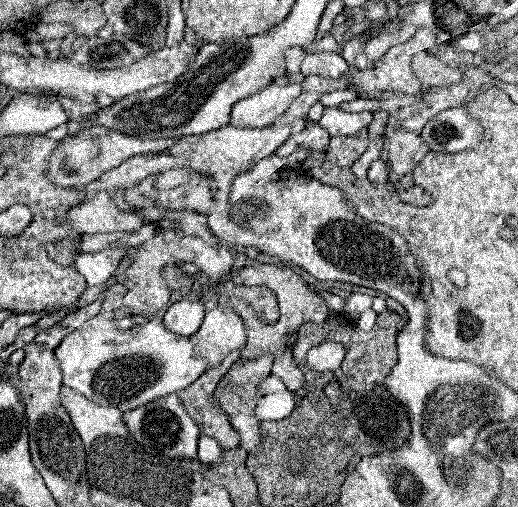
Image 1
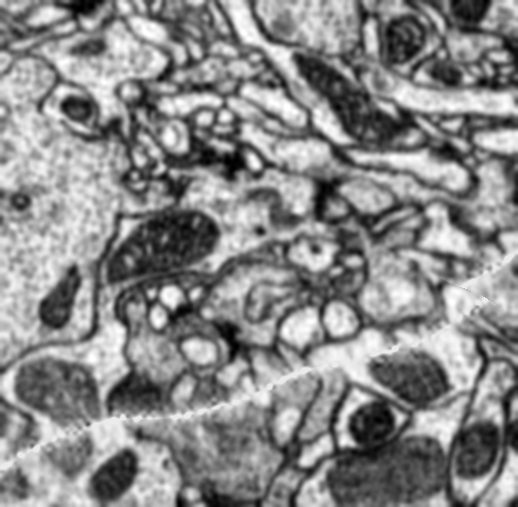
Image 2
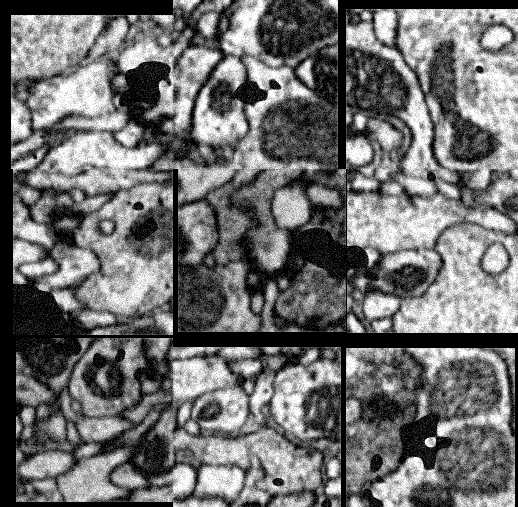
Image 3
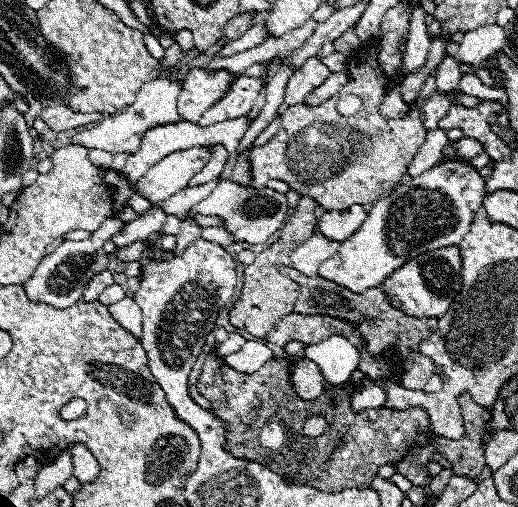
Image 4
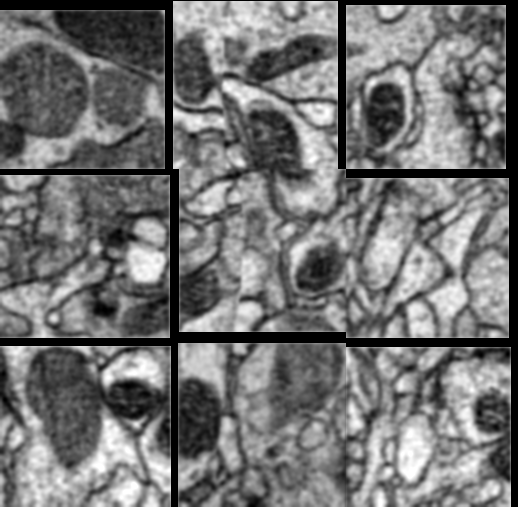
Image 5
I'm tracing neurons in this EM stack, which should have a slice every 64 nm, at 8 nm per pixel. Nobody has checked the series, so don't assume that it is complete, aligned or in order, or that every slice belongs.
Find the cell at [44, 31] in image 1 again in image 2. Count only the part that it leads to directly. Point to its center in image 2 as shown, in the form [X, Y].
[506, 56]

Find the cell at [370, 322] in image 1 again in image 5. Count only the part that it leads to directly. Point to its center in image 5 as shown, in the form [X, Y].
[212, 202]

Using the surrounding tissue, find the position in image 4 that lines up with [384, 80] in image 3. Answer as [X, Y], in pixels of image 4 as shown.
[171, 344]

